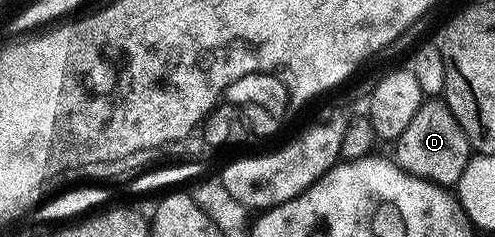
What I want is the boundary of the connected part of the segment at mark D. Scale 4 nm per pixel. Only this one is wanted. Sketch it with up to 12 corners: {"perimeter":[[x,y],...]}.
{"perimeter":[[445,101],[393,143],[405,174],[457,187],[472,151]]}

